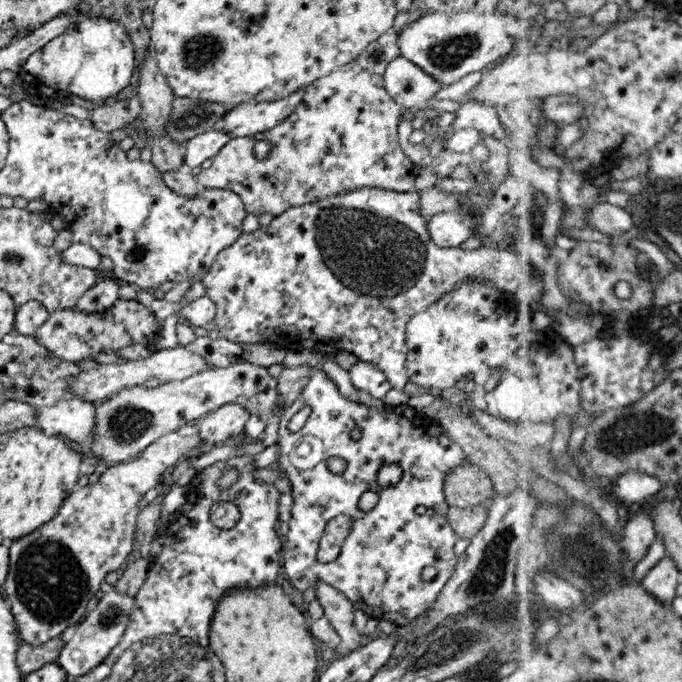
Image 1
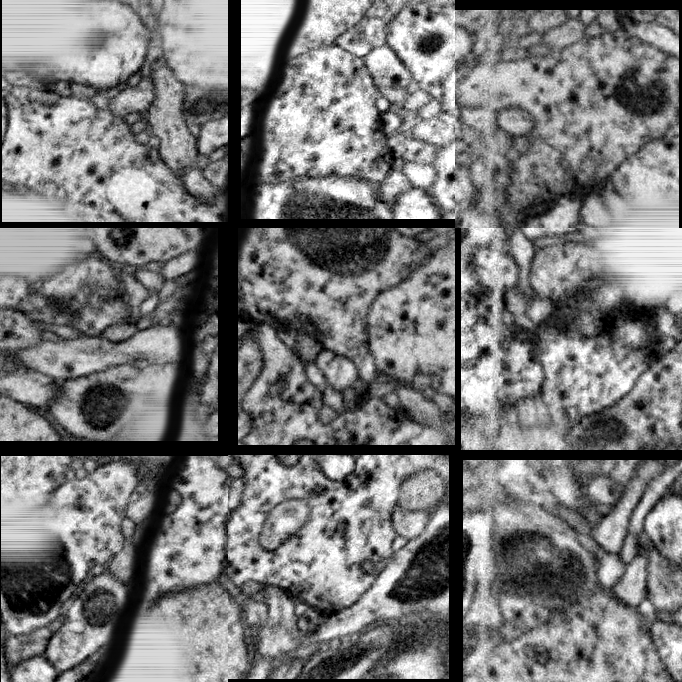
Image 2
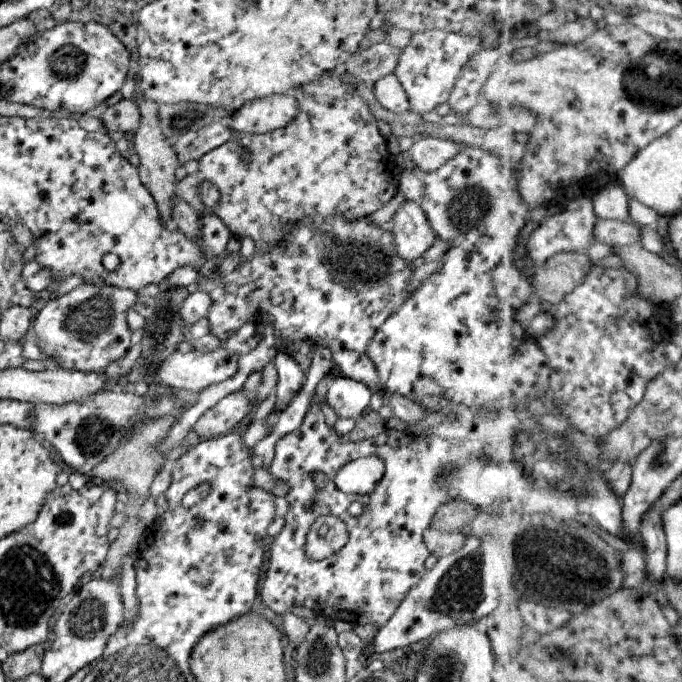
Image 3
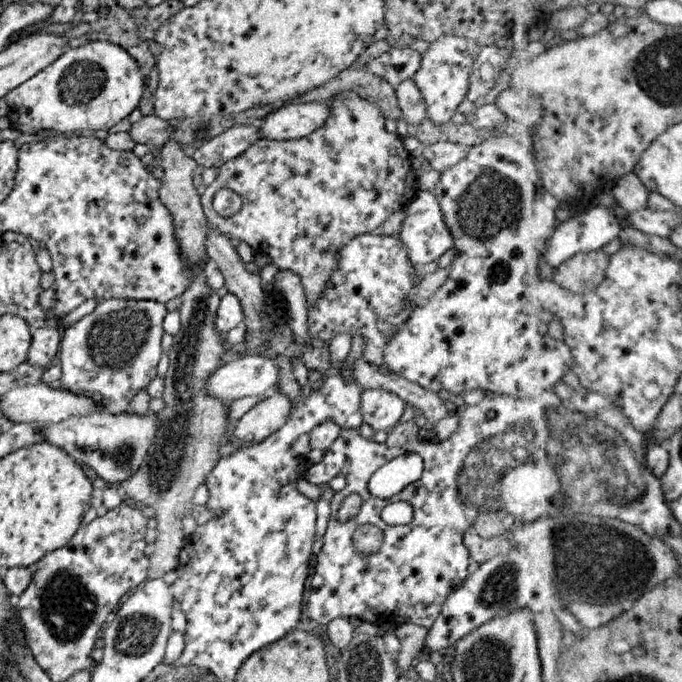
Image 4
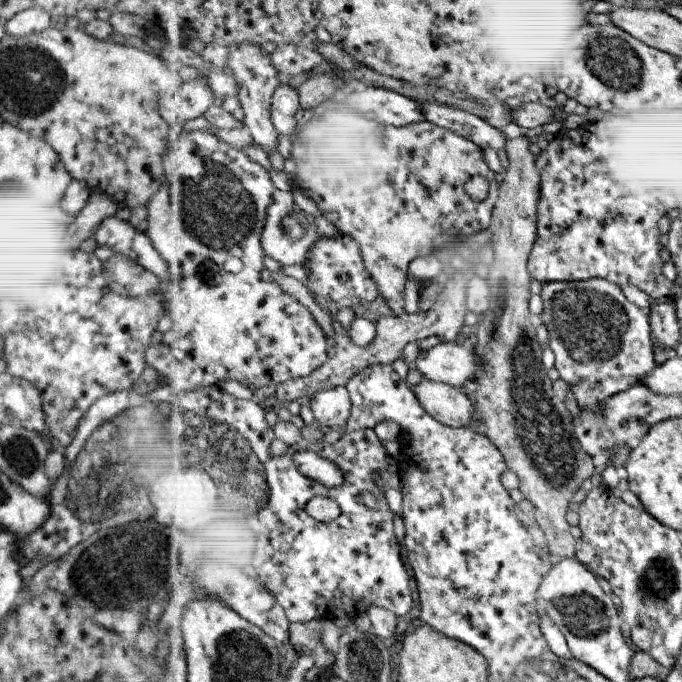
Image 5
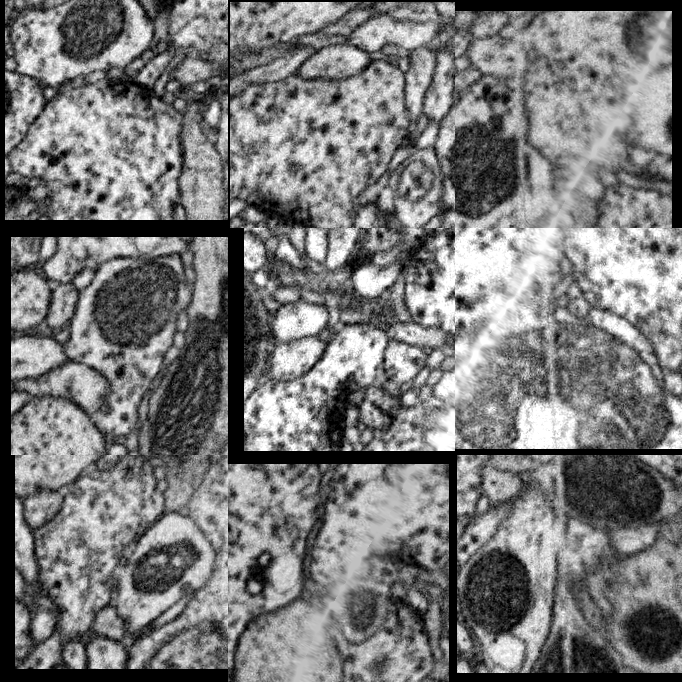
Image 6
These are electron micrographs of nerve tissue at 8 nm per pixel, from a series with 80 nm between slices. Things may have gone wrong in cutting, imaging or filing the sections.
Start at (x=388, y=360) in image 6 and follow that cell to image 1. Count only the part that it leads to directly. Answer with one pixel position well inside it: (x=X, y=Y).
(x=364, y=376)

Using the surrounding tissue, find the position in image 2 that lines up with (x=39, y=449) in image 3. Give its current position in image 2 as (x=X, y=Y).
(x=38, y=418)

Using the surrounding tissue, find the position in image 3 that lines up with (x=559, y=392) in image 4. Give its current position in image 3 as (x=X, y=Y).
(x=527, y=396)

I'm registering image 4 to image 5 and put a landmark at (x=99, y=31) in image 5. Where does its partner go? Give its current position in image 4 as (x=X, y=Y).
(x=595, y=25)

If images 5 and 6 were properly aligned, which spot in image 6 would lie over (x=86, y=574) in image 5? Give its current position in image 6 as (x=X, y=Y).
(x=649, y=492)

